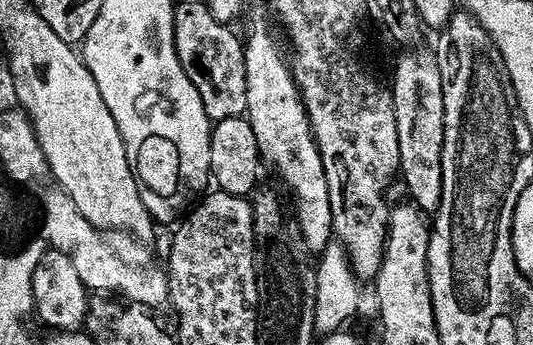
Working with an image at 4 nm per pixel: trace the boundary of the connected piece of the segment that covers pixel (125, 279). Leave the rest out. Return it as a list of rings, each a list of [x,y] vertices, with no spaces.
[[[54,191],[55,193],[46,194],[45,197],[45,216],[41,221],[41,233],[45,238],[46,244],[52,249],[61,251],[61,255],[70,255],[73,259],[73,267],[77,267],[77,275],[81,275],[84,285],[91,291],[115,291],[111,289],[123,289],[122,296],[130,299],[136,306],[152,307],[151,305],[168,304],[169,301],[169,277],[162,269],[152,269],[151,257],[142,249],[134,236],[125,231],[104,231],[93,227],[85,215],[73,203],[73,199],[68,193]]]

